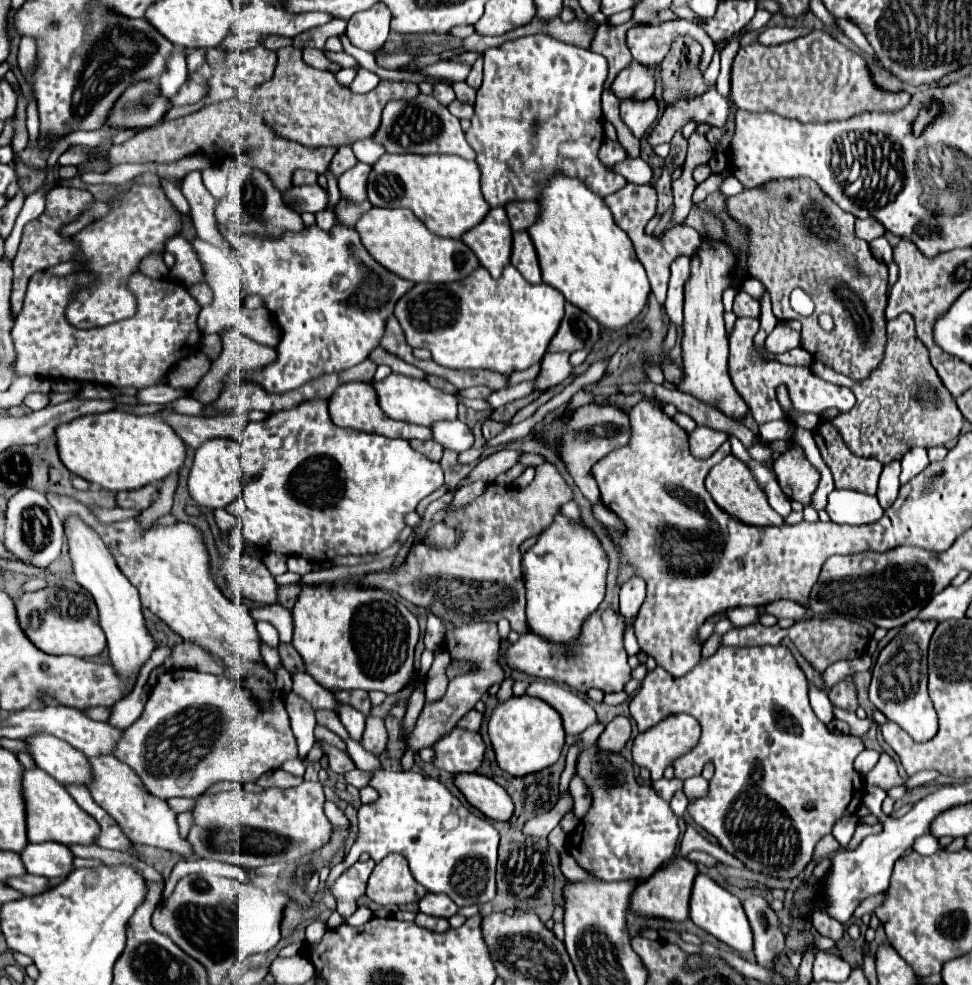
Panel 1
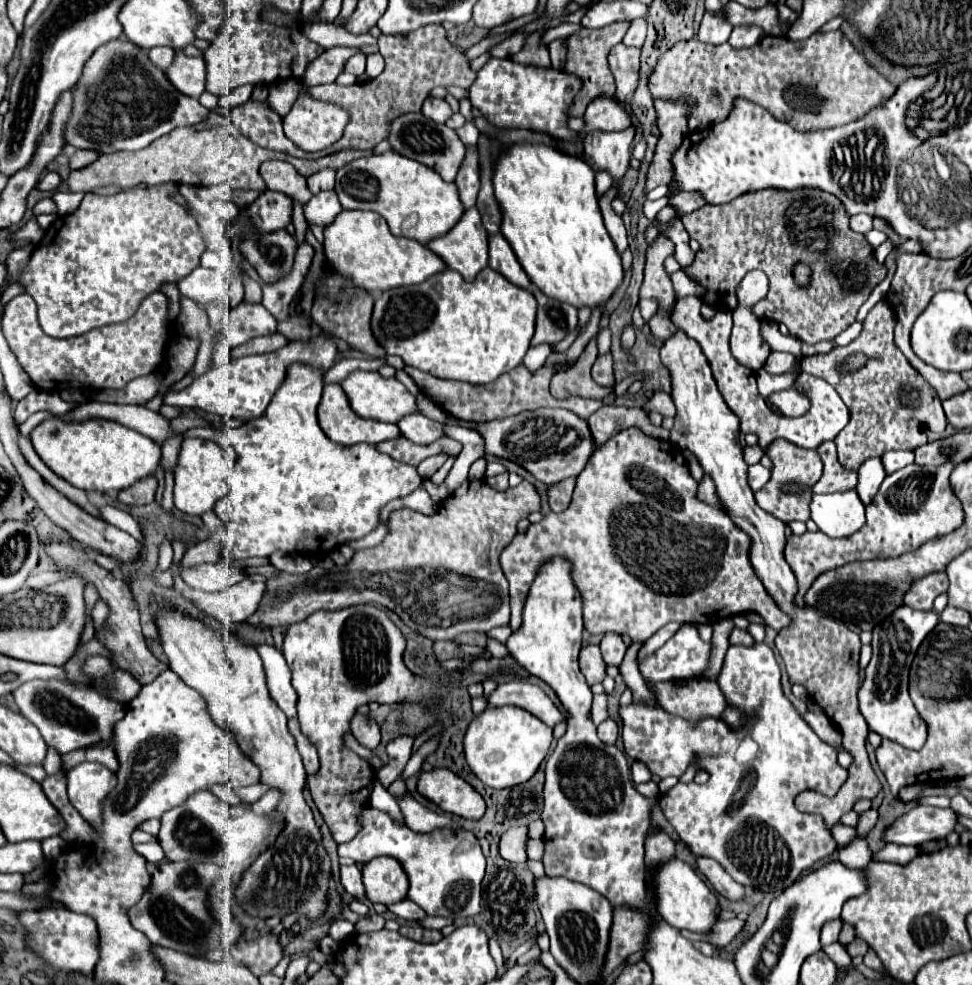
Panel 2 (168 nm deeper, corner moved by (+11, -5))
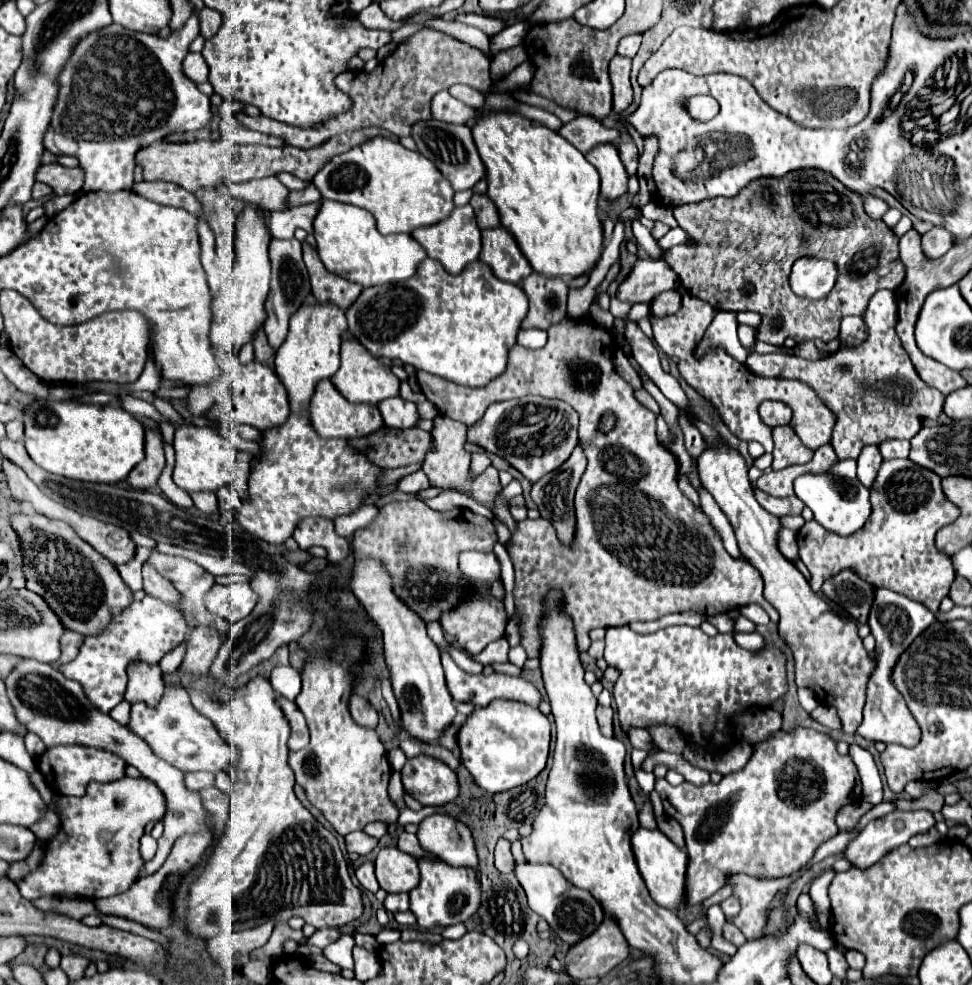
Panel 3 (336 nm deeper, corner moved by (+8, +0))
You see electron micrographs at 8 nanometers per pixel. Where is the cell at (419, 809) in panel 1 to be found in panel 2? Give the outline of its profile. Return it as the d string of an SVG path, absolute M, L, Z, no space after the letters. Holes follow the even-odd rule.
M366 809L362 817L362 831L348 843L338 845L340 857L350 857L356 863L368 863L374 857L388 855L402 863L410 879L408 899L420 905L428 915L438 917L474 917L480 913L480 883L484 879L486 861L476 837L470 831L452 835L450 831L434 831L420 835L410 831L406 825L394 823L384 811Z

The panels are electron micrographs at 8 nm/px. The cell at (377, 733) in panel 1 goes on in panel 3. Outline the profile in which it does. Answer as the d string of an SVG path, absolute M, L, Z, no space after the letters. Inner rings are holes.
M355 694L351 696L349 700L349 710L351 710L351 716L353 720L359 724L359 726L367 726L367 728L377 728L377 722L379 722L379 716L377 716L377 710L373 708L373 704L369 700L365 700L363 696Z

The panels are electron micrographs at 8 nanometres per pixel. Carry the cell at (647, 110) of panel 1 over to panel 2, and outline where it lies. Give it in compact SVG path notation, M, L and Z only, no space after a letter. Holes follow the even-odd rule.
M634 127L624 133L592 133L584 141L584 161L594 171L606 171L612 181L620 183L630 161Z

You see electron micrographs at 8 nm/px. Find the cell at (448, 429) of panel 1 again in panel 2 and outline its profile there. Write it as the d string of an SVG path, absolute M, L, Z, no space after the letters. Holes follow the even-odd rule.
M412 413L412 415L406 415L398 421L398 429L400 433L410 439L412 443L418 443L418 445L428 445L440 437L444 437L444 425L420 415L420 413Z

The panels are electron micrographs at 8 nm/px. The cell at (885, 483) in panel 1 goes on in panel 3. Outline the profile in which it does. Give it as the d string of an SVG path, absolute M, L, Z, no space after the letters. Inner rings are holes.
M865 446L859 460L857 460L857 476L865 488L871 488L879 468L881 468L881 452L877 446Z

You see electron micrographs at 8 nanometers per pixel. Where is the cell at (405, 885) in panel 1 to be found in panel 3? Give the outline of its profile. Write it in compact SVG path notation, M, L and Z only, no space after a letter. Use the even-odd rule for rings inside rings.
M397 846L381 848L375 860L375 874L379 886L389 892L411 892L419 884L419 866L413 856L401 852Z

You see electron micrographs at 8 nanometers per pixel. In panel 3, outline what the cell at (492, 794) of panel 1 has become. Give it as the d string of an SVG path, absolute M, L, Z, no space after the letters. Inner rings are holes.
M419 754L401 770L405 790L423 806L443 806L455 802L461 794L457 774L441 760Z

